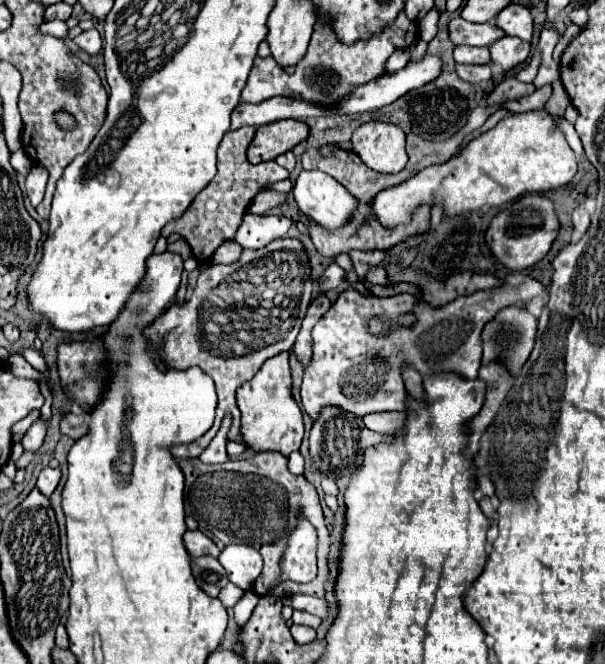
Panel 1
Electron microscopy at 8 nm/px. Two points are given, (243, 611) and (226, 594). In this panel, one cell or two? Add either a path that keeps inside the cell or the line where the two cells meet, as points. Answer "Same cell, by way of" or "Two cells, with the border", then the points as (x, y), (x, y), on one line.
Two cells, with the border (233, 608), (236, 606), (236, 603), (238, 603), (238, 601), (242, 598), (242, 595), (244, 595), (245, 592)

